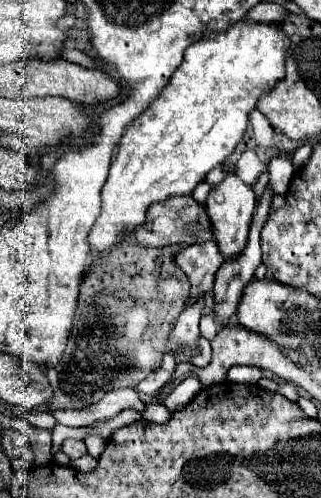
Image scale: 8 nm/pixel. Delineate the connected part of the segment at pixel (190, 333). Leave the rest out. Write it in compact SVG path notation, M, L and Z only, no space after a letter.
M199 294L197 300L193 304L189 304L181 312L181 316L177 318L175 328L171 332L171 340L167 344L167 352L173 352L181 344L189 344L193 348L193 354L195 354L197 340L199 340L199 318L203 314L203 308L205 308L205 296Z

